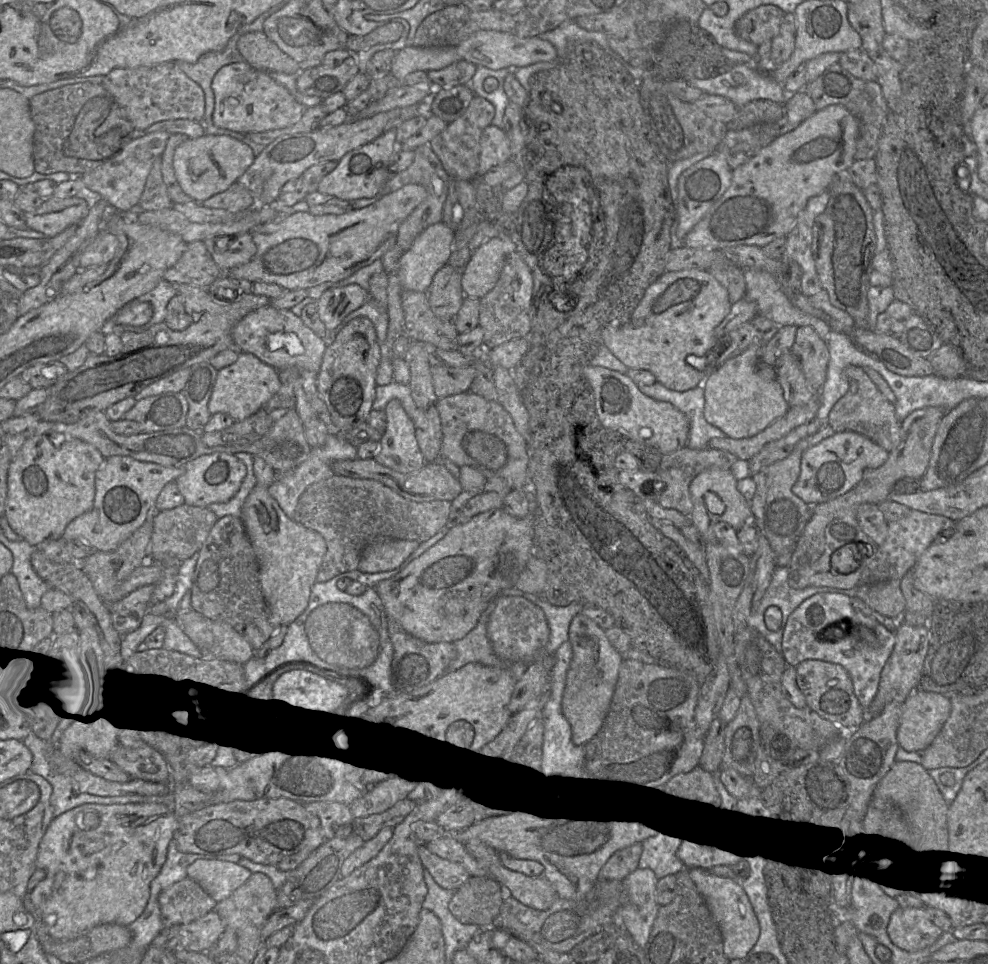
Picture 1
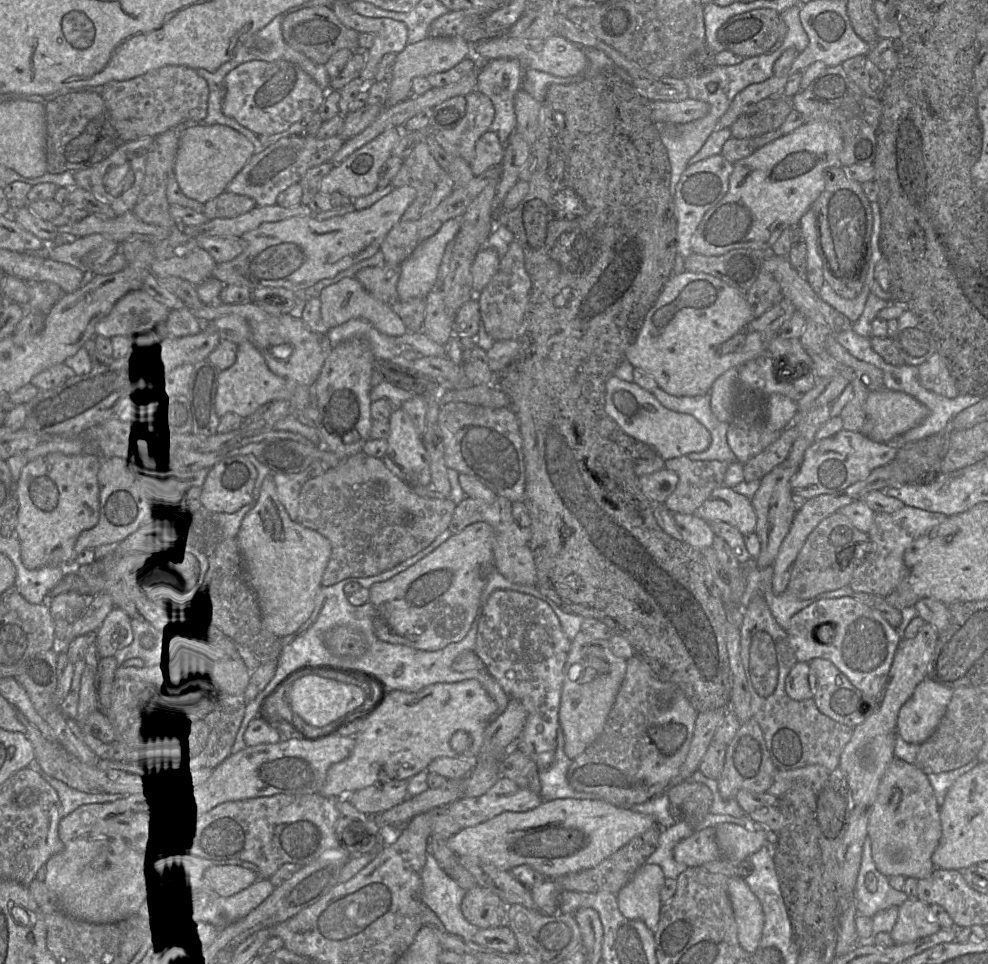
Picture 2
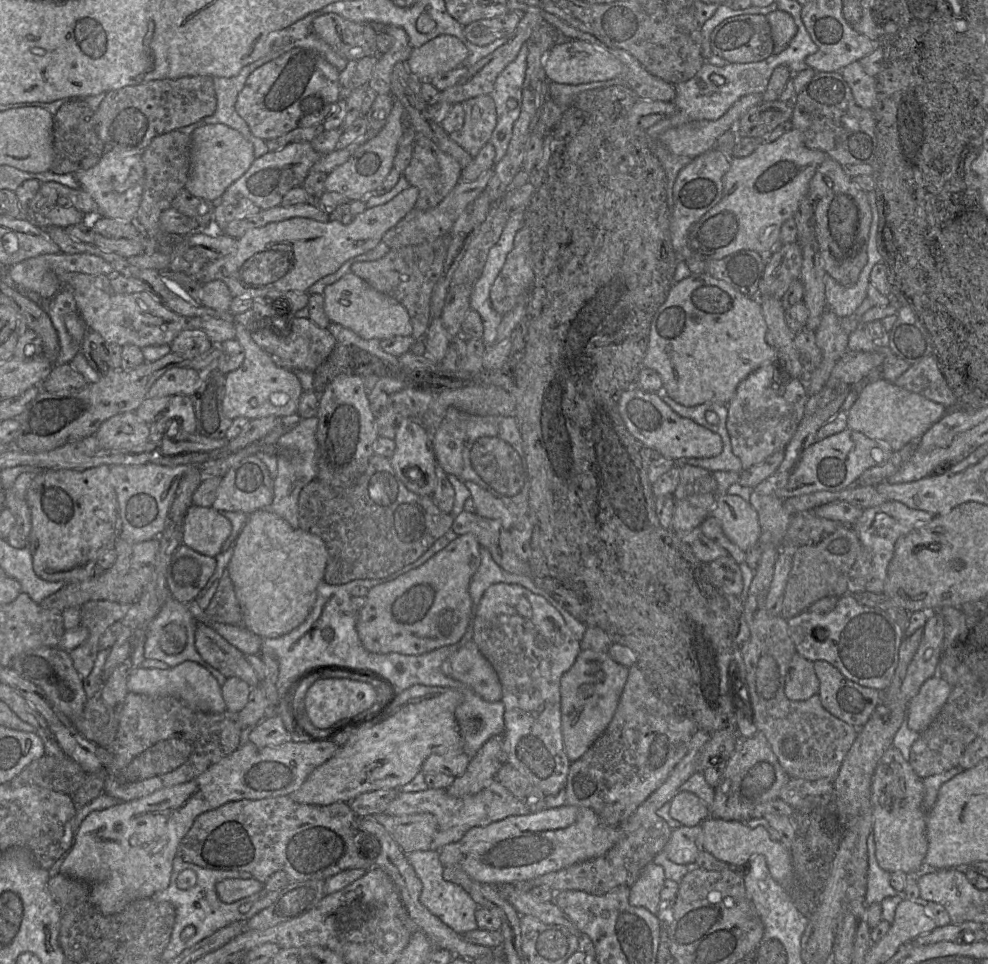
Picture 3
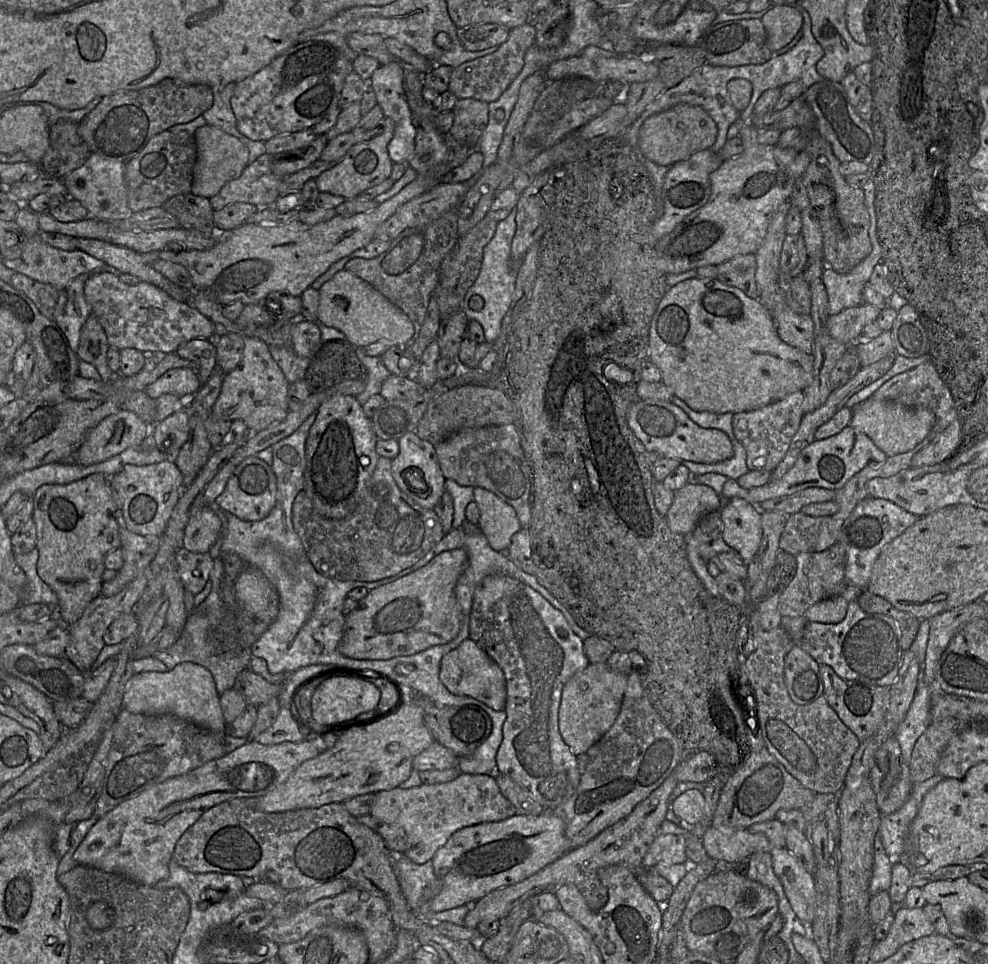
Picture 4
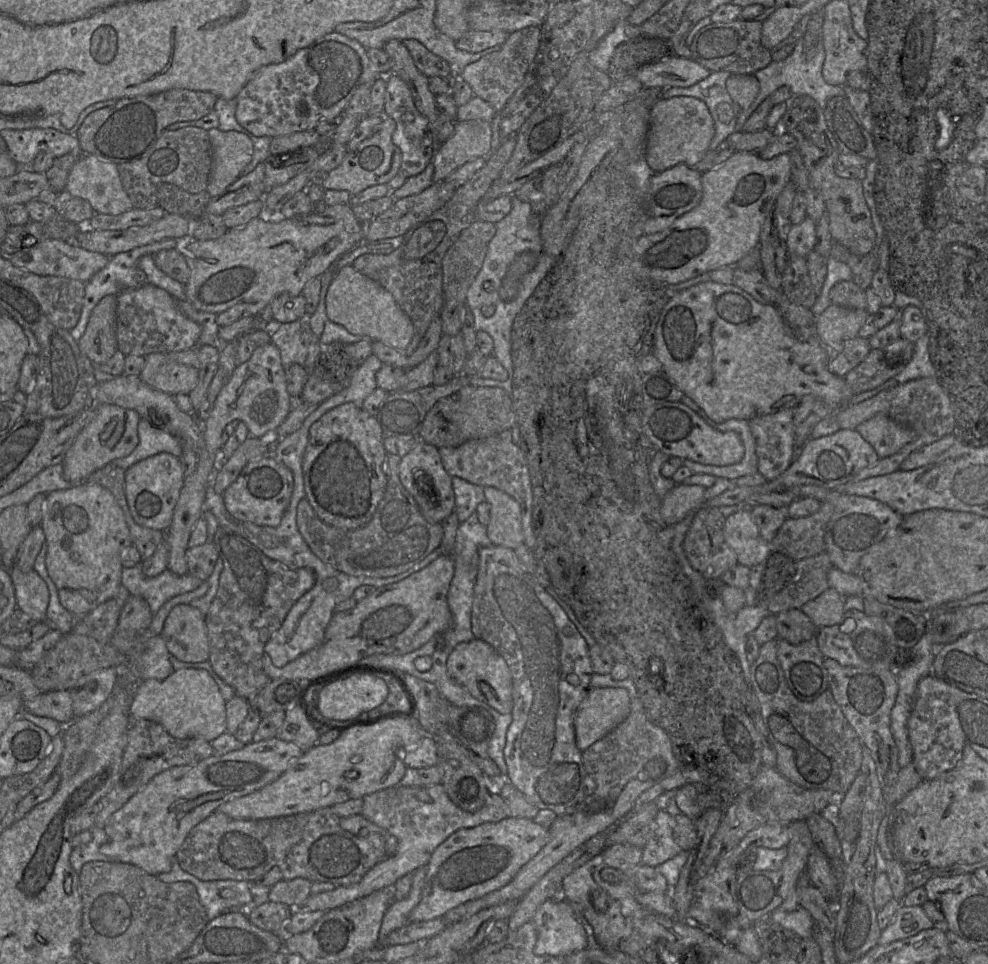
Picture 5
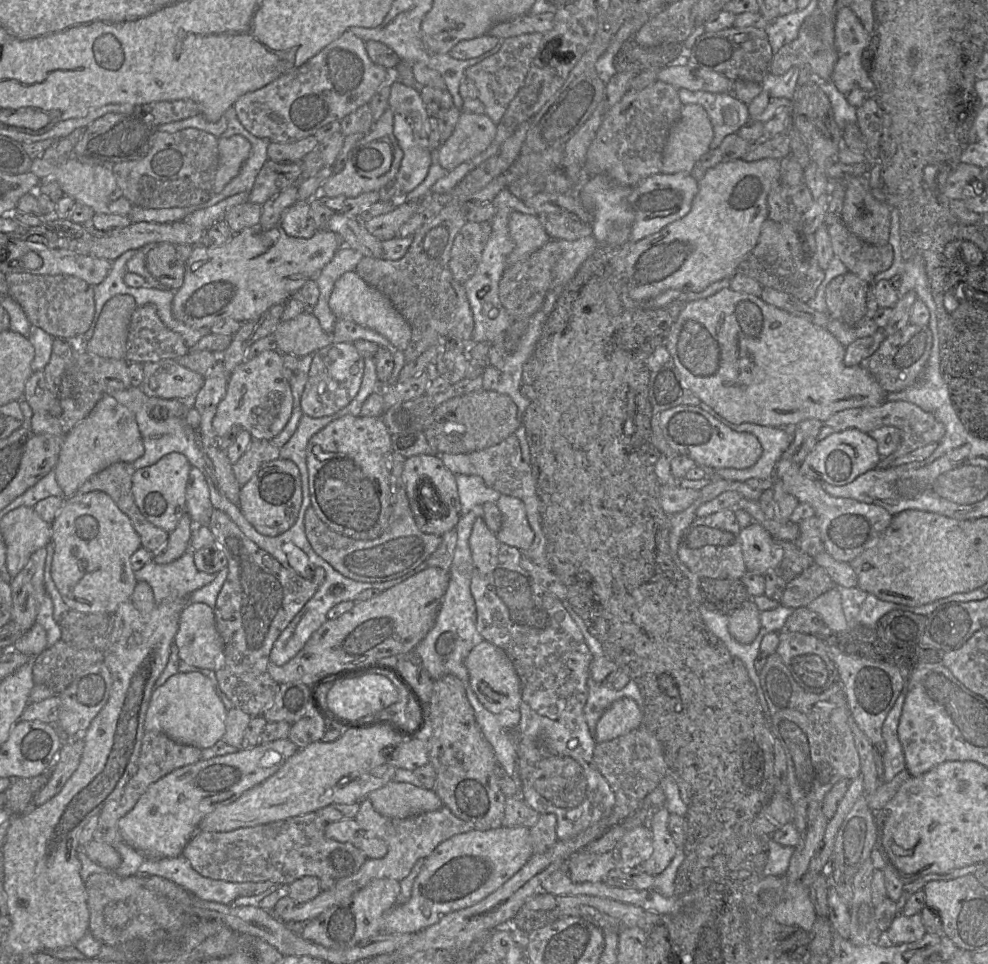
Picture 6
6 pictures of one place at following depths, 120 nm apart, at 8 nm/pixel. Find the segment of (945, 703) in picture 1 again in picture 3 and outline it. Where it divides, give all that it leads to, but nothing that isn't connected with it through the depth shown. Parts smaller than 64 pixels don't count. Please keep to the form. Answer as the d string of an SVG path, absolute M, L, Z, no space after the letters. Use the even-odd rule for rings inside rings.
M939 675L927 679L907 705L908 727L913 731L923 733L946 703L952 687Z

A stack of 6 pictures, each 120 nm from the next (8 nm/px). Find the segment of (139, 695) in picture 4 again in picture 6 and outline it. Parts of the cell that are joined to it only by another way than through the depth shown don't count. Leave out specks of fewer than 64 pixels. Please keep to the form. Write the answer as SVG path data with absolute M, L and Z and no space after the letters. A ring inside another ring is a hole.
M178 672L153 690L145 716L145 730L165 734L174 742L199 749L212 747L225 733L227 710L211 680L200 672Z

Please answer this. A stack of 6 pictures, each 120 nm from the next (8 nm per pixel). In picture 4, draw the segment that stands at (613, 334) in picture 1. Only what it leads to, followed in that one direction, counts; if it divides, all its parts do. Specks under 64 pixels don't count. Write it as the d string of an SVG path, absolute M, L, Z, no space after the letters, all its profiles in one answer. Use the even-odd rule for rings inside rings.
M693 278L668 288L652 319L649 333L649 360L661 371L662 382L672 394L683 400L691 409L697 412L712 412L716 414L739 413L759 409L778 402L787 396L803 391L813 378L814 356L785 343L778 335L775 321L765 306L758 300L748 297L739 288L728 286L717 279Z

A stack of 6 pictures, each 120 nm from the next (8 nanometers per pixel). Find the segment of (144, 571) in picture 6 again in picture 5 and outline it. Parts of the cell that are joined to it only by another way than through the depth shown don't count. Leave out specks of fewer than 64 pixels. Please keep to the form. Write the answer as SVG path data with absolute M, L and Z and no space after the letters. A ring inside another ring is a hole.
M142 563L124 568L121 579L130 596L139 596L148 602L153 615L173 597L195 590L203 582L189 573L177 575L169 569L149 578L142 571Z

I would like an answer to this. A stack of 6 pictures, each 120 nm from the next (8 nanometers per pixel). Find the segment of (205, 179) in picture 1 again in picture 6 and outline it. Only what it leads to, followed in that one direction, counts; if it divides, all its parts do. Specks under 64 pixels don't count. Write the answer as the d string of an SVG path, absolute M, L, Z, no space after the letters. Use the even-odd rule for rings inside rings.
M242 135L229 138L219 137L219 164L211 194L220 193L238 175L242 165L250 155L252 146Z

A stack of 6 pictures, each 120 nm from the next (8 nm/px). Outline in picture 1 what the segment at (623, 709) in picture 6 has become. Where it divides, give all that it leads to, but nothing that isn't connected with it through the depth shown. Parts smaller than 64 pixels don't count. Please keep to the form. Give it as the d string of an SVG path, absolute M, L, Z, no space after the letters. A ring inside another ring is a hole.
M582 612L571 621L568 641L572 646L573 656L566 675L562 712L571 726L573 744L581 746L592 740L603 725L623 659L608 641L605 630Z

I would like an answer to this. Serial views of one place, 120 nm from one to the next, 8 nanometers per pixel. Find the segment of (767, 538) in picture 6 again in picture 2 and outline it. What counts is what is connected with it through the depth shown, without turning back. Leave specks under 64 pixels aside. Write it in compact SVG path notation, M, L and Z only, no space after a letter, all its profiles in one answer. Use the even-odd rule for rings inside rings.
M726 485L713 490L695 515L708 523L728 523L743 535L755 532L757 524L751 499Z

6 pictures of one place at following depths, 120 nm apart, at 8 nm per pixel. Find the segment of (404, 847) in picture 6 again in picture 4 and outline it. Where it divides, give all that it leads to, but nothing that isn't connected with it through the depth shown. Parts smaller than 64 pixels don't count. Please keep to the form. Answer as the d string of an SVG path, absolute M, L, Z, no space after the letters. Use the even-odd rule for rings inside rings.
M460 773L450 782L379 791L375 793L370 814L386 823L402 827L409 842L405 856L416 864L423 864L431 860L456 831L484 822L498 822L516 812L513 804L501 793L494 774Z

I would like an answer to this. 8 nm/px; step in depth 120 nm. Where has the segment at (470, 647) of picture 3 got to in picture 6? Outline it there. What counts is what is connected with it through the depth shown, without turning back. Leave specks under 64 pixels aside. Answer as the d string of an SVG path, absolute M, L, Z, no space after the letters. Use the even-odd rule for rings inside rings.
M483 640L470 651L464 664L468 670L470 687L486 709L495 714L519 709L521 681L510 657L503 649Z

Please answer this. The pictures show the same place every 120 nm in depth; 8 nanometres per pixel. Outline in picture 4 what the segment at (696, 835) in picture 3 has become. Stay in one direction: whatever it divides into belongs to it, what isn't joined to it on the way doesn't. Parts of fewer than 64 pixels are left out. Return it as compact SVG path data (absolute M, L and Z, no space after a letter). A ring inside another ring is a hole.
M664 819L657 836L643 857L643 867L653 868L660 862L667 864L688 862L685 851L687 832L689 831Z

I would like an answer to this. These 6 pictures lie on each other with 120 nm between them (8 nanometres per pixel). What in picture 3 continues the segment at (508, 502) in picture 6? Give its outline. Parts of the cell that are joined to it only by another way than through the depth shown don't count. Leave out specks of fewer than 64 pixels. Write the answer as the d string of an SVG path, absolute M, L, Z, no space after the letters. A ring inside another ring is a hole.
M464 481L464 484L471 493L478 515L499 520L503 528L507 530L512 528L516 517L500 499L472 481Z

